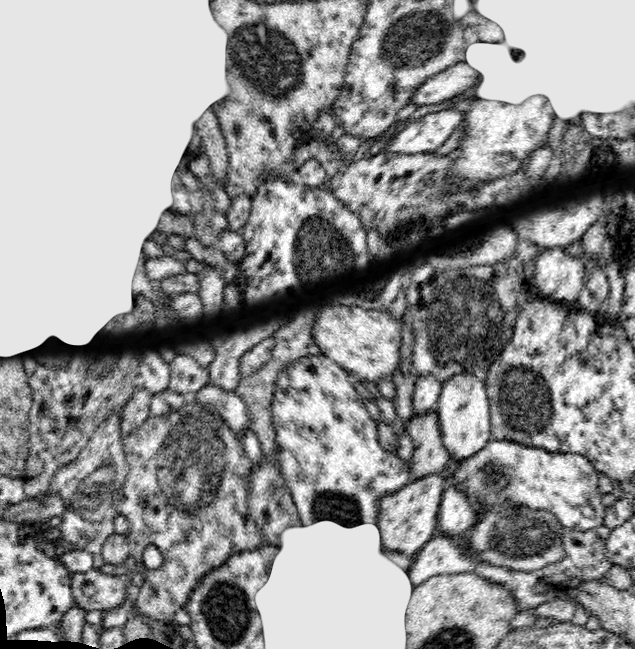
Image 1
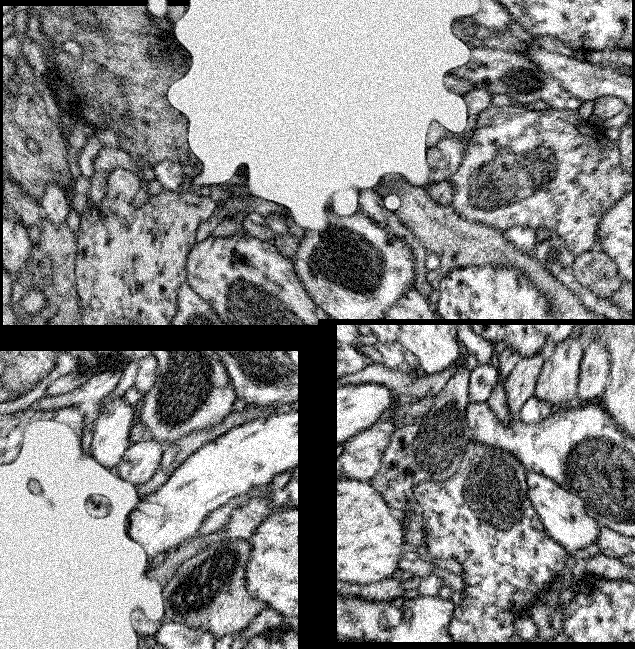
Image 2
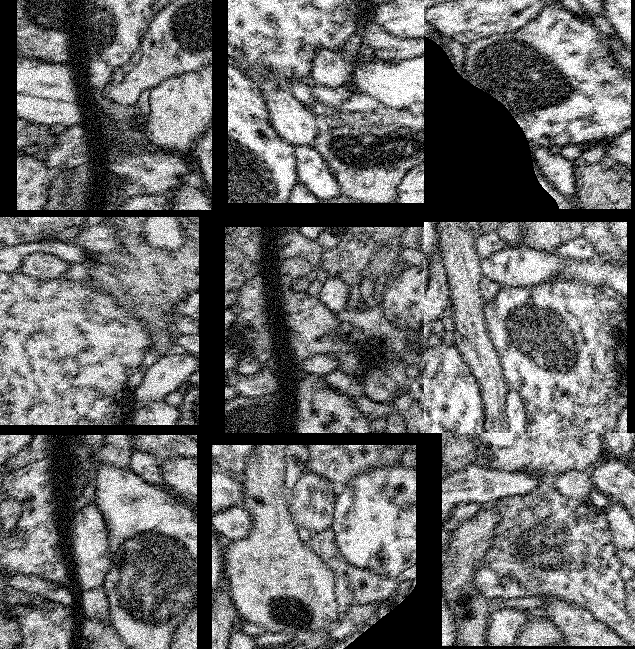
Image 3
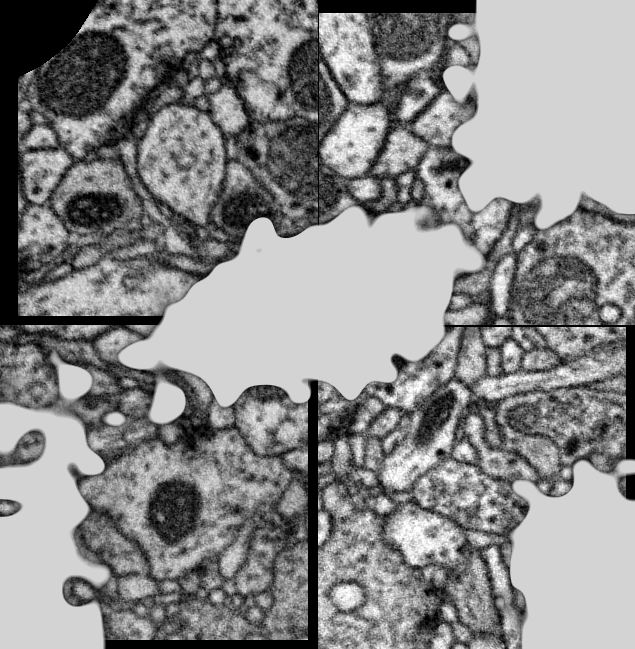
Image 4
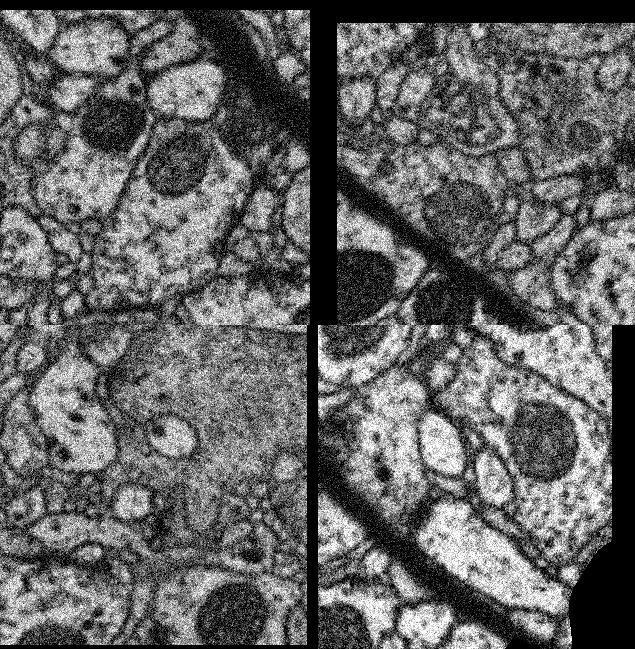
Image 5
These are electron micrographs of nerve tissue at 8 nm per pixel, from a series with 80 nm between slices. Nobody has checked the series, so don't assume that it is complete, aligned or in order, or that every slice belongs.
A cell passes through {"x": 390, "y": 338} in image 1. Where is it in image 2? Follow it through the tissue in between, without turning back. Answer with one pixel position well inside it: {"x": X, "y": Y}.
{"x": 431, "y": 329}

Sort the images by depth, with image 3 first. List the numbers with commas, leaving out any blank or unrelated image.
3, 2, 4, 1, 5

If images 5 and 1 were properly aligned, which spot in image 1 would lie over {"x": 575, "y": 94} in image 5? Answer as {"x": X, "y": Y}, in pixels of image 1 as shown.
{"x": 63, "y": 380}

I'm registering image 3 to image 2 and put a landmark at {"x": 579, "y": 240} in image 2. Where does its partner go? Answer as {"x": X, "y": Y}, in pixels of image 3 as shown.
{"x": 326, "y": 452}

